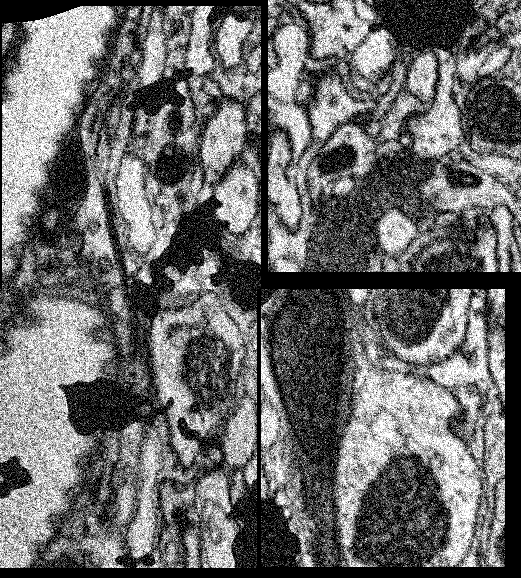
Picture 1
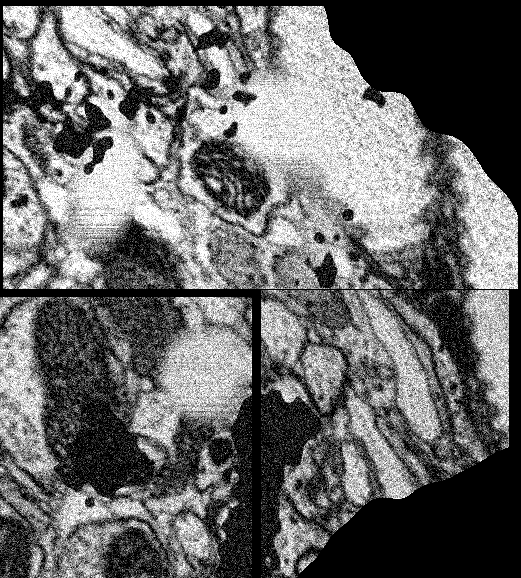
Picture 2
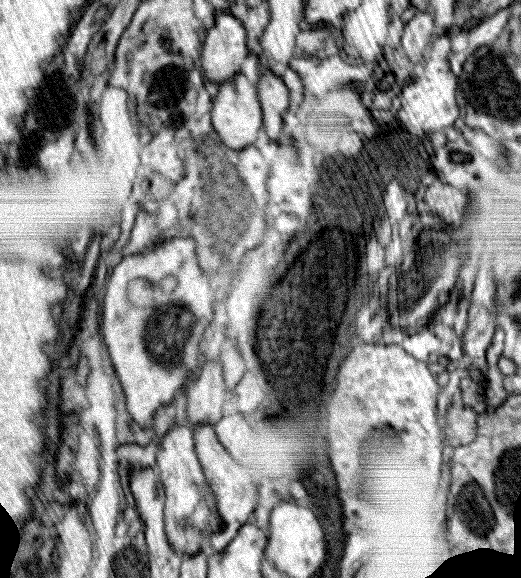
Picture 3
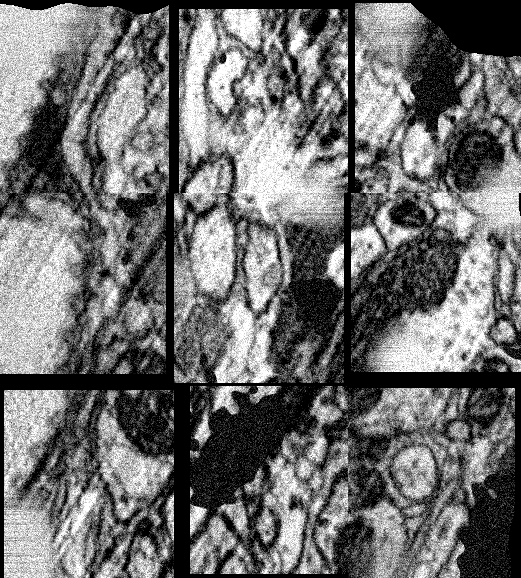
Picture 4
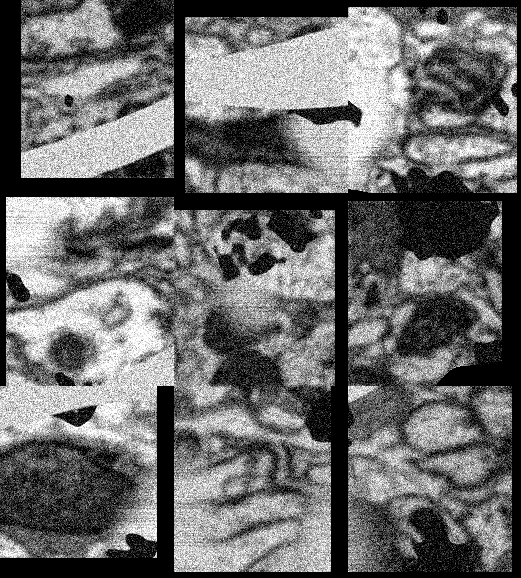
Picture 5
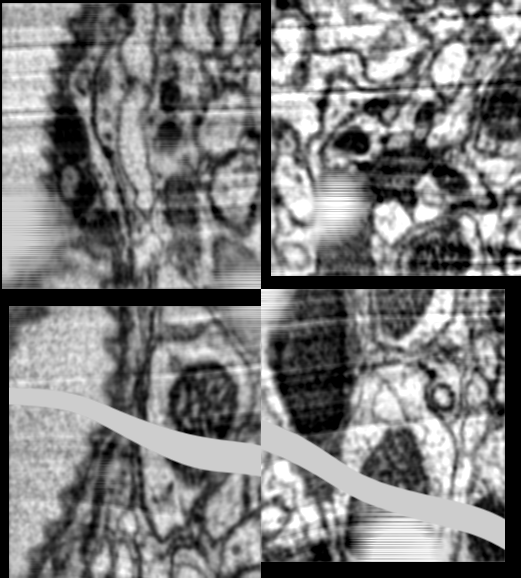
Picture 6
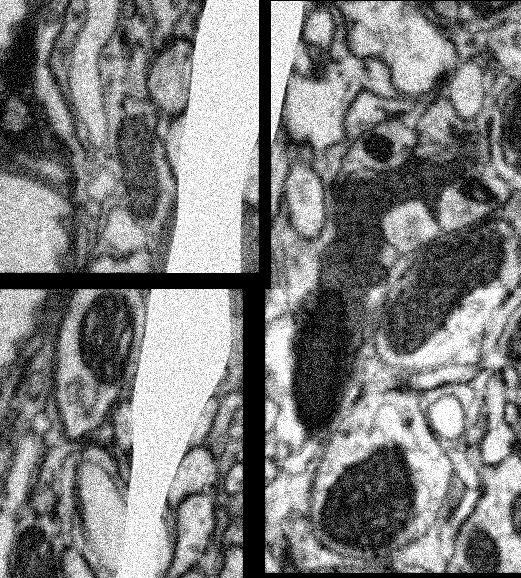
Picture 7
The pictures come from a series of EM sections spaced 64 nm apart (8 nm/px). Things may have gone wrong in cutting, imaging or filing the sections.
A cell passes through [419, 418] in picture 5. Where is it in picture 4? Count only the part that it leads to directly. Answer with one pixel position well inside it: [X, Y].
[213, 253]

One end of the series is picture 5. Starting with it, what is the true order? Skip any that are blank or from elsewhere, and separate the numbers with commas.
5, 3, 1, 6, 7, 2, 4

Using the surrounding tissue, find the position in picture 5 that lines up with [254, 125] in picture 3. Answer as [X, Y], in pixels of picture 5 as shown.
[417, 448]

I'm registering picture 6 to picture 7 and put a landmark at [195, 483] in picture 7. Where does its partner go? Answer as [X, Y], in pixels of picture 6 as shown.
[253, 566]

